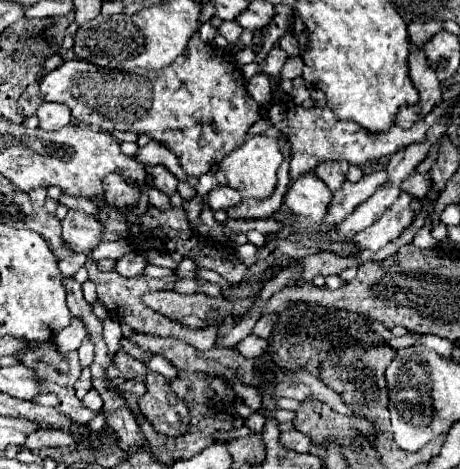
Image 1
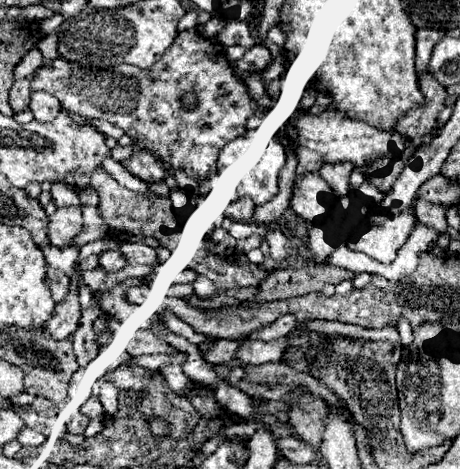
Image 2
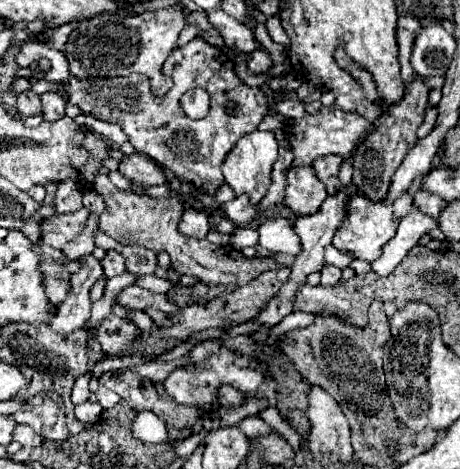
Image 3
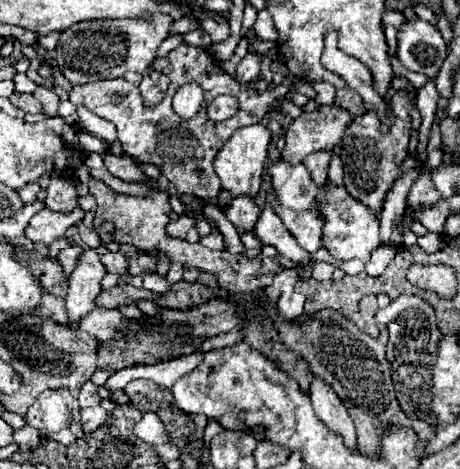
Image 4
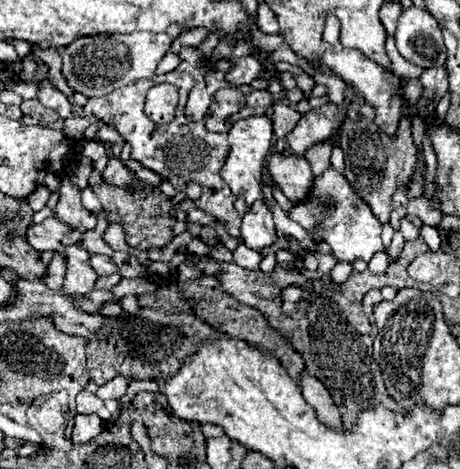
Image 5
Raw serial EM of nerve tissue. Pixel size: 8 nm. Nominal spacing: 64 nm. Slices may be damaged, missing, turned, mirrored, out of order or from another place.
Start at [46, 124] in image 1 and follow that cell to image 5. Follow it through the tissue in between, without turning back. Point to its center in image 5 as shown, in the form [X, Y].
[51, 97]

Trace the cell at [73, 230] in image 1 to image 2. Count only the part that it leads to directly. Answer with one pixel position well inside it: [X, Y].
[64, 224]

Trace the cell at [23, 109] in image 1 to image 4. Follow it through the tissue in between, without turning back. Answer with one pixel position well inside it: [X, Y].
[23, 101]

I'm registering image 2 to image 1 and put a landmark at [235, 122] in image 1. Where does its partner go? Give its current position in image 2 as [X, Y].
[228, 117]

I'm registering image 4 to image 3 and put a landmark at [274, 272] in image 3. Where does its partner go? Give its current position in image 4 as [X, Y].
[267, 270]

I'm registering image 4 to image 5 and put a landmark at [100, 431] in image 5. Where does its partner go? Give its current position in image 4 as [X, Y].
[104, 426]

